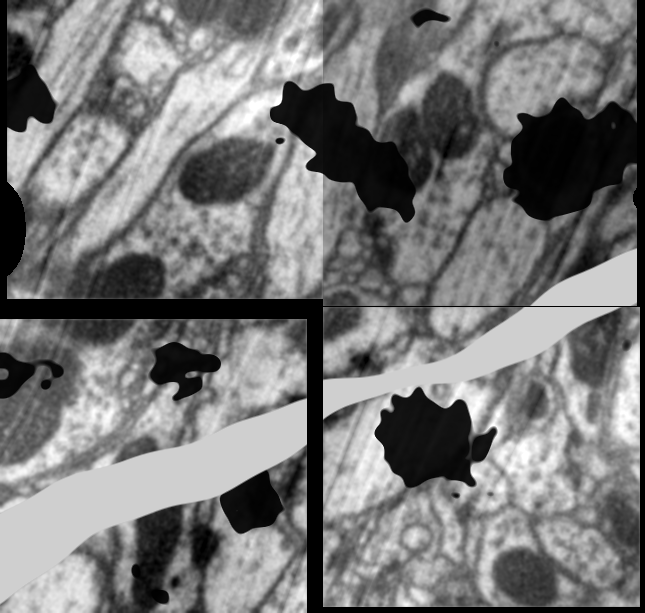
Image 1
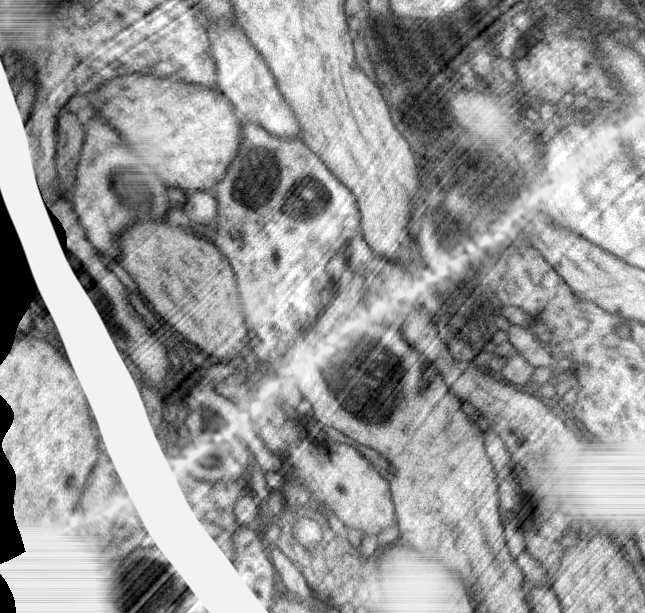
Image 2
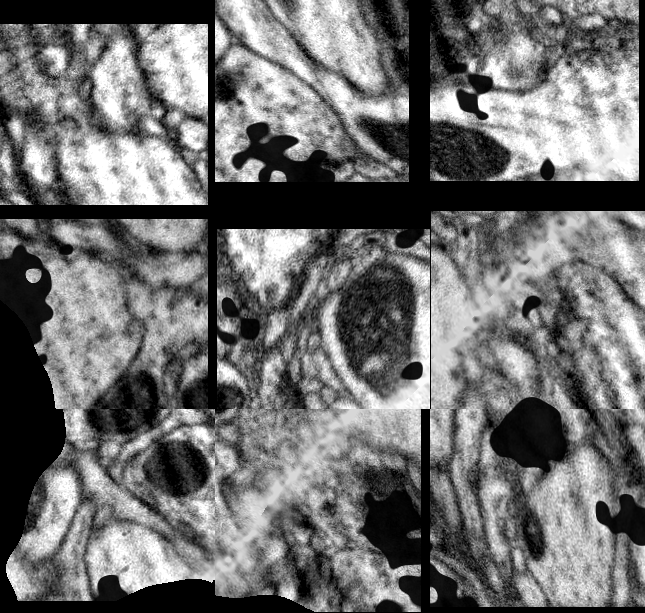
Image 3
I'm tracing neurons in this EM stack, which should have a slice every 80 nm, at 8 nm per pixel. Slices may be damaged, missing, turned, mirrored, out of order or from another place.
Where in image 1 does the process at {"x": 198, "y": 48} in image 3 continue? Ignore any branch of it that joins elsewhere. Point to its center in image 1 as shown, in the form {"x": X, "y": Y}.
{"x": 526, "y": 82}

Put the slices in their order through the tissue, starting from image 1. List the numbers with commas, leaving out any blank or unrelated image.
1, 2, 3

